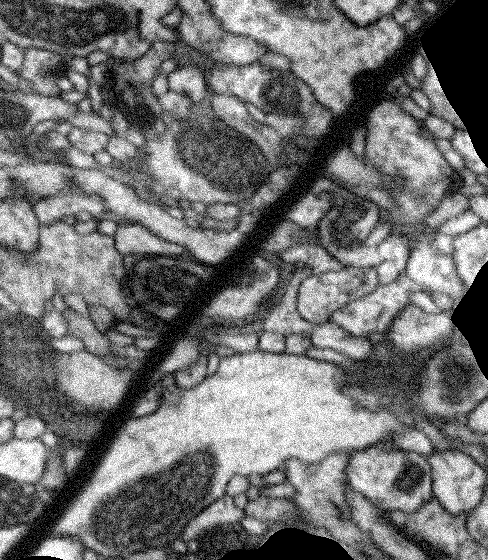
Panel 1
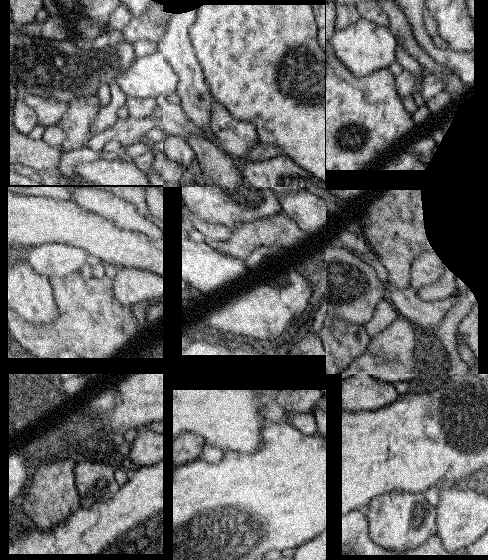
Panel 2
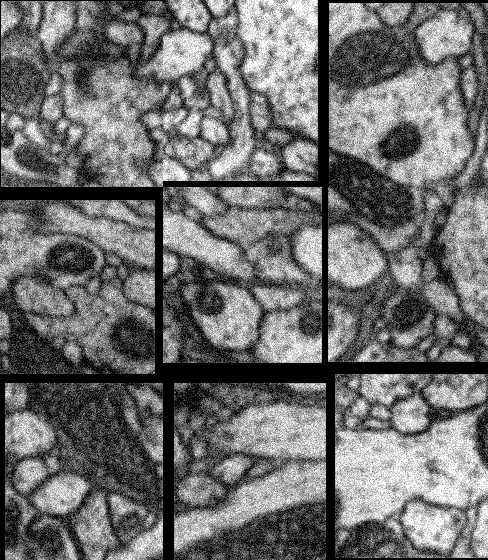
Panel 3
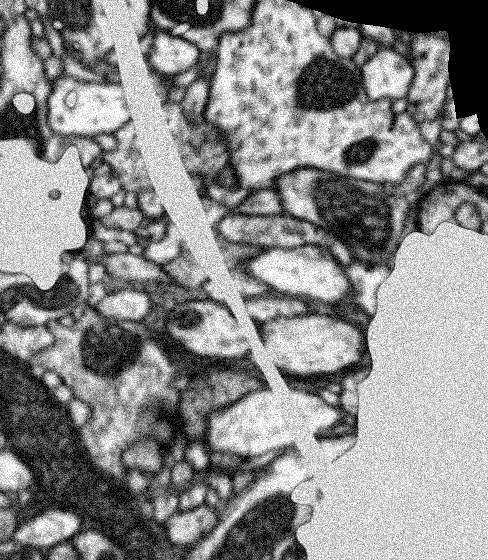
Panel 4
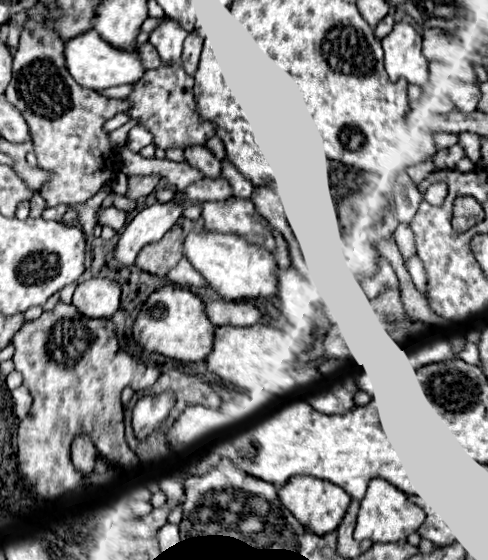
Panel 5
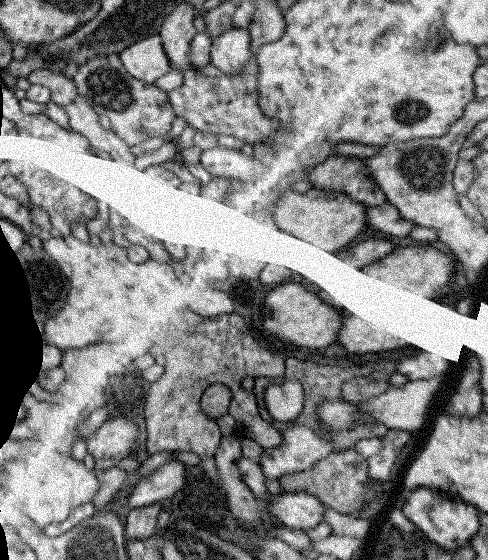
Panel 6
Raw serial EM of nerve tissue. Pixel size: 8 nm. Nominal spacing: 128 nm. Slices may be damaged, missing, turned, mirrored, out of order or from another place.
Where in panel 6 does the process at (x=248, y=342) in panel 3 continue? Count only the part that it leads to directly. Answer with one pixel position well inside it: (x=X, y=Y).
(x=289, y=314)

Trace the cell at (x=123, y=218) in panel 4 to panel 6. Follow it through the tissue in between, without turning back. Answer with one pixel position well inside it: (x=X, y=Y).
(x=214, y=195)

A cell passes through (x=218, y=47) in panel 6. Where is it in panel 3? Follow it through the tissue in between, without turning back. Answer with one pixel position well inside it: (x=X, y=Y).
(x=184, y=2)

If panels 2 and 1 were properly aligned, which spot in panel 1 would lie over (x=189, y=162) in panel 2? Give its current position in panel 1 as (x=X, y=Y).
(x=195, y=106)

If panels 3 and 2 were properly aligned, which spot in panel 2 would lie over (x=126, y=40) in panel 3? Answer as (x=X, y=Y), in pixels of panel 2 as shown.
(x=82, y=55)

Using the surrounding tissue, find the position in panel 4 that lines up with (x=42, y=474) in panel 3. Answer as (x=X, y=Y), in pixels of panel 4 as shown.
(x=8, y=513)

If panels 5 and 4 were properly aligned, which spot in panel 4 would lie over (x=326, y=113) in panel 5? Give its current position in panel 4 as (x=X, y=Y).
(x=298, y=151)

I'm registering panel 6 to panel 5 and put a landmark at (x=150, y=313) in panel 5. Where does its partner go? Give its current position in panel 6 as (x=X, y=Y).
(x=258, y=312)

